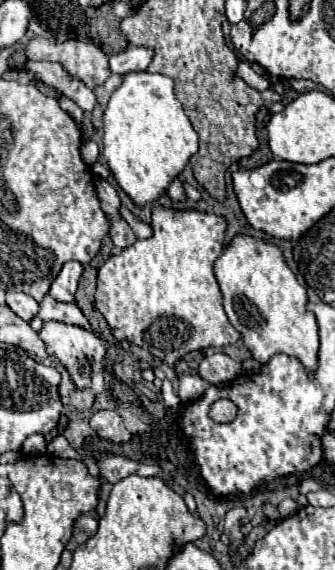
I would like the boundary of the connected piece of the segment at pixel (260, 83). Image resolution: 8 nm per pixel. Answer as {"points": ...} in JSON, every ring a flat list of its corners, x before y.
{"points":[[240,60,236,73,249,86,256,88,259,91,263,91,270,87,270,81,265,76,256,74,250,67,249,62]]}

